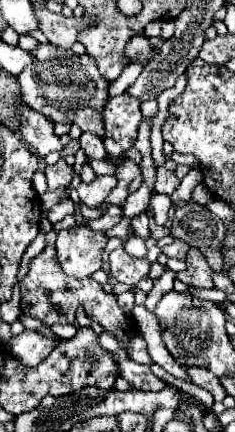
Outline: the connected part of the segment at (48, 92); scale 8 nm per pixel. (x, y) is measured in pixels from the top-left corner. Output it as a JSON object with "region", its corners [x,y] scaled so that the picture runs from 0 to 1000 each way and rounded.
{"region":[[[166,100],[157,113],[123,118],[140,146],[115,150],[81,178],[89,234],[157,252],[226,285],[294,280],[319,285],[345,303],[396,303],[438,317],[438,248],[455,238],[455,188],[421,174],[396,132],[370,123],[328,127],[302,113],[243,109],[226,100]]]}

